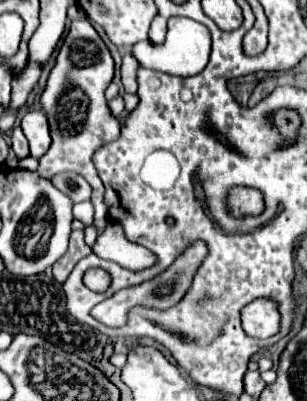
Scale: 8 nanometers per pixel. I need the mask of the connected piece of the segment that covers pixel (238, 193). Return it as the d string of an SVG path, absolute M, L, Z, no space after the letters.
M232 187L226 195L228 201L228 213L232 217L248 217L248 215L260 215L264 211L262 193L258 189L250 187Z

